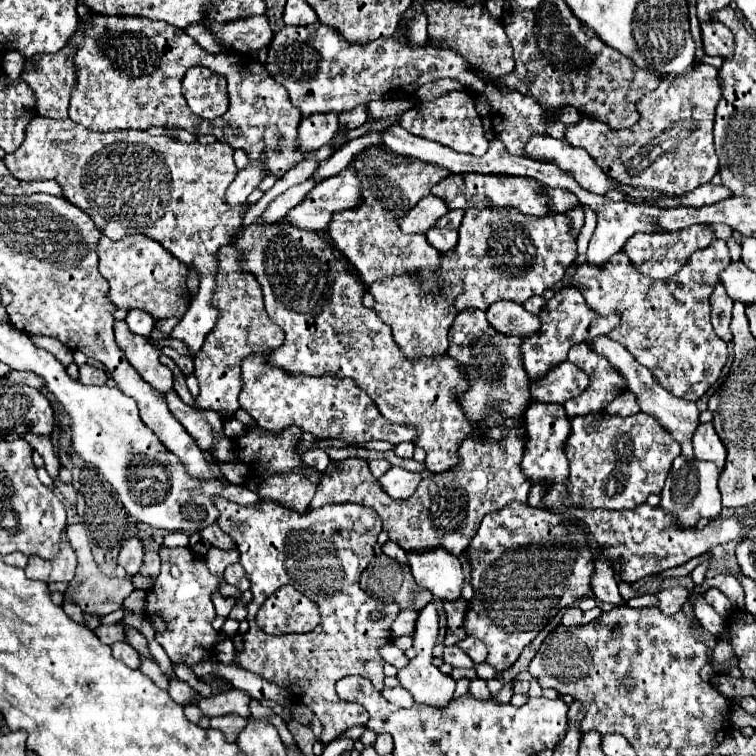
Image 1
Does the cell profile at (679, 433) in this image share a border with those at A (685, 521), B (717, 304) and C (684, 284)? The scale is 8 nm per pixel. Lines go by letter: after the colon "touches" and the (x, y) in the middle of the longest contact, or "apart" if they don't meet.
A: touches (687, 459)
B: apart
C: touches (632, 354)

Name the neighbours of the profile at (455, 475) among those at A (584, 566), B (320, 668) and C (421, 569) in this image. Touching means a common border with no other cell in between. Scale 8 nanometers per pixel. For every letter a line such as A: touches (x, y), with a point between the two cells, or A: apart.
A: touches (487, 514)
B: touches (356, 503)
C: touches (435, 548)

